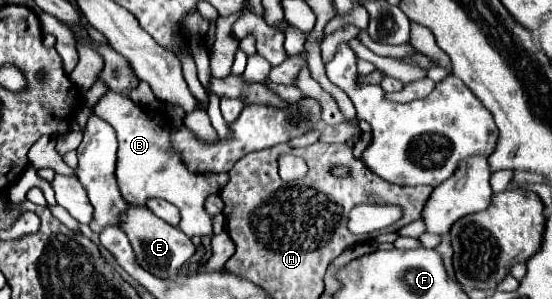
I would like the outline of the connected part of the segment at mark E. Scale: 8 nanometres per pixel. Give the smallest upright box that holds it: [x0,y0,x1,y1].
[122,205,196,279]

